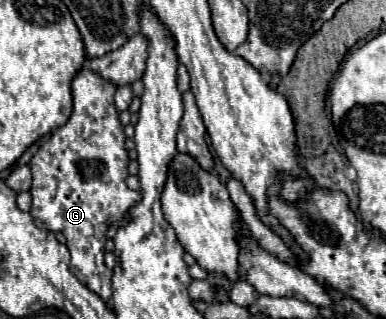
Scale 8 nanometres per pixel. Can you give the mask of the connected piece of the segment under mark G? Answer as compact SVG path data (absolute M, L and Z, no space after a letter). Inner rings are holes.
M85 67L77 73L73 79L73 113L69 121L55 129L31 159L33 205L29 211L39 227L65 235L71 253L71 273L105 303L111 299L113 277L113 271L103 263L105 233L141 199L137 191L125 185L129 175L127 149L123 147L125 133L113 105L113 93L115 87L91 69ZM107 153L113 157L111 161L107 161Z

